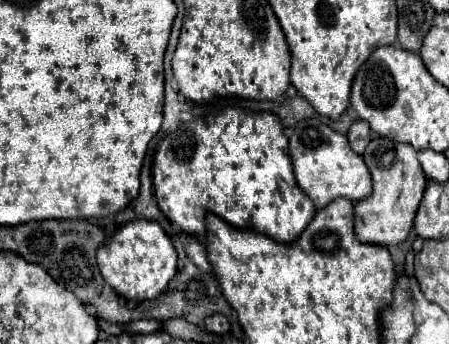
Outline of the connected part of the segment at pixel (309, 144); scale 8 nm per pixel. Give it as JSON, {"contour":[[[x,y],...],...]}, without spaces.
{"contour":[[[316,117],[302,119],[296,123],[290,135],[290,153],[296,181],[318,209],[324,209],[338,197],[362,201],[372,193],[372,177],[364,159],[352,151],[346,135],[332,131]]]}

